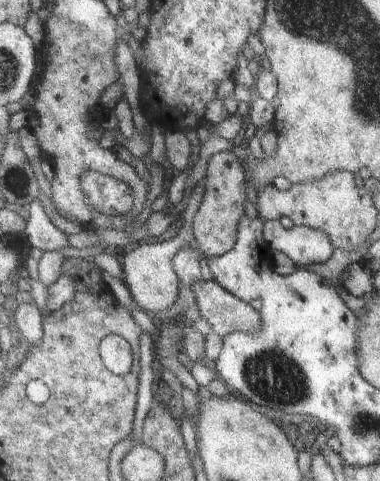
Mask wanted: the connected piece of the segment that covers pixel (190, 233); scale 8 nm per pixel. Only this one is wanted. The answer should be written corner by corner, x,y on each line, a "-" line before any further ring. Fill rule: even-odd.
205,181
199,182
193,187
192,193
188,198
186,208
180,212
179,231
169,241
147,242
140,245
136,250
128,252
122,260
124,270
124,282
131,292
131,298
139,307
142,307
148,314
158,313
171,308
175,301
178,301
182,285
180,278
174,269
174,258
183,249
190,249
197,252
199,260
208,259
205,252
199,248
194,236
194,220
201,205
205,192

